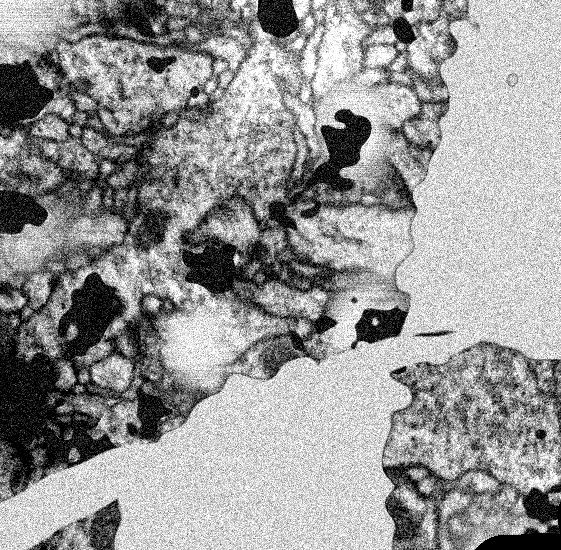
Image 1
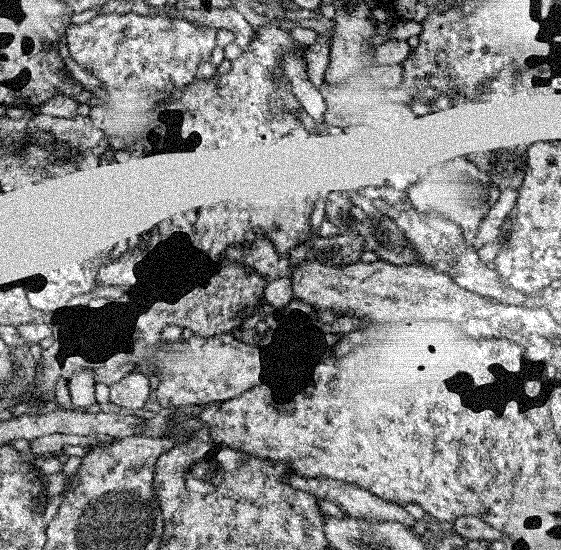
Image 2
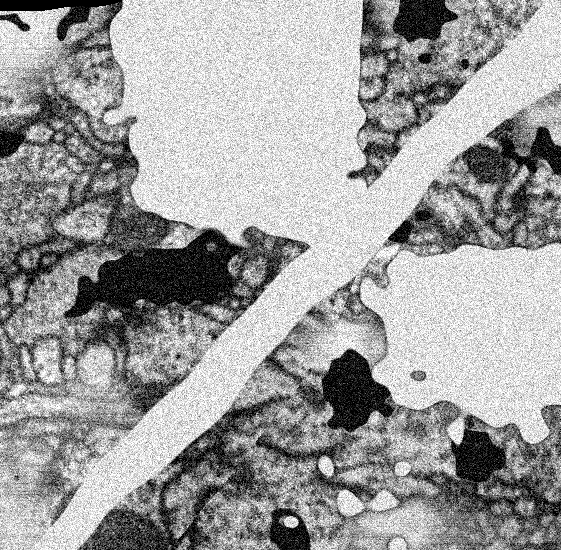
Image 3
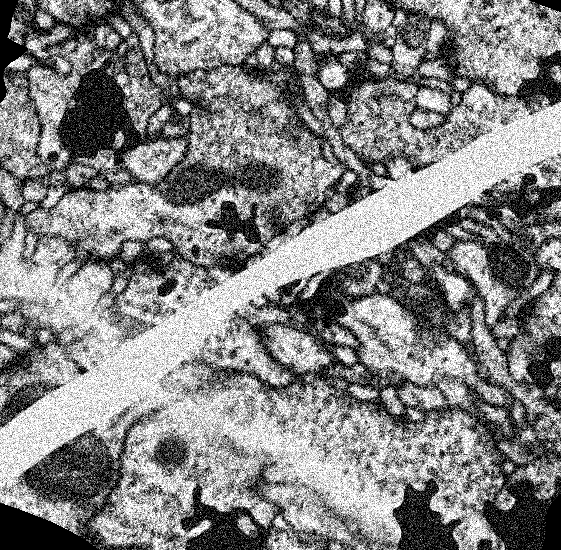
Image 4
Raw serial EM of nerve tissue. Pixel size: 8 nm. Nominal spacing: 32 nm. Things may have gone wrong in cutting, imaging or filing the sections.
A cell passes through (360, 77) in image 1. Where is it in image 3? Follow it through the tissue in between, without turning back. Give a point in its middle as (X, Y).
(369, 89)

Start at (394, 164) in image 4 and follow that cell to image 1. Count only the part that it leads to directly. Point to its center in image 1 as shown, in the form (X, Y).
(395, 104)

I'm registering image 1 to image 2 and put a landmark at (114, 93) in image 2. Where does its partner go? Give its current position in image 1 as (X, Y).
(106, 113)

